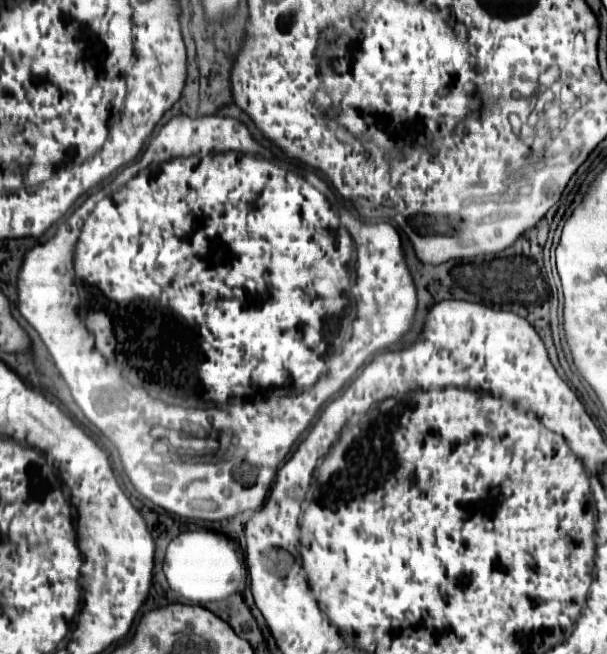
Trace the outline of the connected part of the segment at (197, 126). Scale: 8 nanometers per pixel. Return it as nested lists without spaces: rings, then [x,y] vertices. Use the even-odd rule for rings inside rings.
[[[184,113],[174,115],[166,125],[162,125],[160,133],[148,145],[148,163],[160,163],[160,165],[154,165],[154,167],[148,167],[148,169],[140,171],[124,187],[116,189],[114,193],[110,193],[110,191],[116,185],[110,185],[110,187],[100,189],[98,193],[92,193],[64,223],[58,225],[58,231],[50,241],[32,247],[24,255],[22,267],[18,271],[18,311],[36,329],[36,333],[44,341],[56,369],[60,371],[66,385],[70,387],[70,393],[72,393],[76,405],[82,409],[87,421],[98,427],[100,440],[97,438],[94,441],[106,453],[108,453],[108,449],[104,447],[104,439],[114,447],[116,457],[110,457],[110,453],[108,453],[108,461],[112,465],[112,471],[114,471],[114,477],[116,477],[118,485],[123,487],[124,494],[127,491],[138,491],[140,495],[150,499],[154,505],[158,505],[162,509],[168,509],[173,515],[180,518],[194,519],[198,522],[224,521],[232,519],[232,517],[236,517],[244,511],[262,509],[262,505],[266,501],[266,495],[268,495],[270,487],[276,479],[280,463],[292,451],[292,447],[300,439],[300,435],[308,429],[308,425],[316,417],[316,413],[336,396],[340,389],[345,387],[346,383],[354,377],[354,373],[366,361],[402,345],[404,337],[414,329],[414,317],[416,317],[416,309],[418,309],[418,289],[416,289],[414,277],[408,269],[406,253],[404,253],[402,239],[400,239],[396,227],[387,221],[377,223],[364,221],[356,216],[352,208],[346,208],[343,205],[339,206],[340,216],[338,217],[338,213],[332,209],[328,197],[322,195],[302,175],[294,173],[294,171],[286,171],[272,161],[254,157],[254,155],[258,155],[264,158],[264,155],[267,154],[268,150],[250,135],[248,127],[234,117],[220,117],[220,115],[188,117]],[[228,147],[236,147],[236,151],[252,151],[252,155],[234,153],[234,151],[224,153],[224,155],[213,153],[215,151],[228,151]],[[72,263],[74,263],[76,285],[78,285],[78,295],[80,295],[80,317],[82,317],[84,323],[80,321],[78,311],[76,311],[78,295],[76,295],[76,285],[74,285],[74,275],[72,275]],[[154,405],[162,405],[162,421],[164,421],[164,413],[166,413],[168,407],[178,409],[178,411],[172,411],[172,415],[176,417],[176,427],[170,427],[170,429],[189,429],[190,437],[196,436],[201,430],[216,430],[220,447],[212,455],[212,461],[204,461],[204,457],[181,459],[179,456],[181,434],[176,437],[176,432],[171,430],[170,445],[174,447],[174,457],[176,457],[174,461],[178,461],[178,463],[172,463],[172,461],[166,463],[158,455],[158,451],[154,451],[154,443],[156,443],[156,439],[152,439],[152,429],[156,427],[156,423],[152,423]]]

